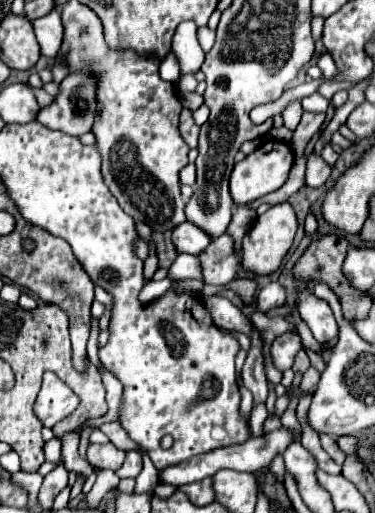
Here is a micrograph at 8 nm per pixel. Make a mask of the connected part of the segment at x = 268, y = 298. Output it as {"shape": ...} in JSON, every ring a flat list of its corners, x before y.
{"shape":[[272,282,268,286,264,286,258,294,256,294,256,300,254,300,254,308,262,314,266,314,268,310,272,308,280,308,284,306,286,302,286,290,282,284,278,282]]}

